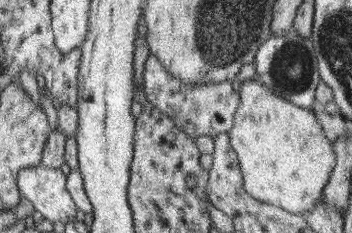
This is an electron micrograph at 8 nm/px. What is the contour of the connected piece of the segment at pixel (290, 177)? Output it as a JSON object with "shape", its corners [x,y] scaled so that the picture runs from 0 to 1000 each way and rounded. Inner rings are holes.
{"shape":[[[730,335],[690,352],[679,391],[679,464],[648,567],[693,760],[693,807],[727,858],[798,893],[832,923],[866,923],[903,863],[952,712],[949,627],[929,601],[915,532],[884,464],[869,468],[804,425]]]}

